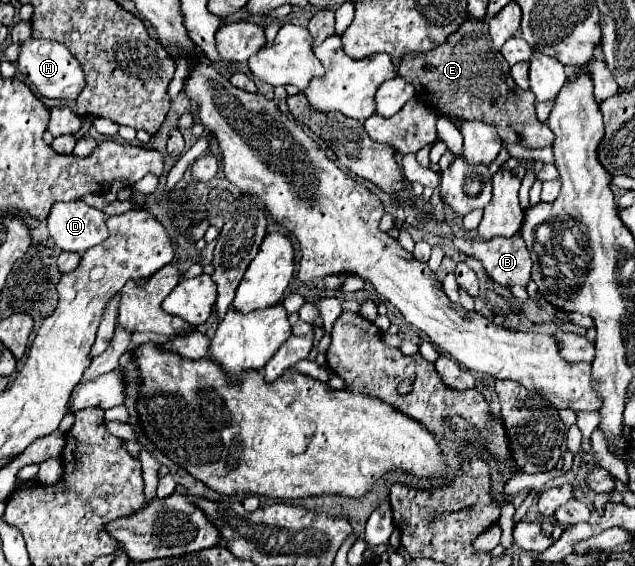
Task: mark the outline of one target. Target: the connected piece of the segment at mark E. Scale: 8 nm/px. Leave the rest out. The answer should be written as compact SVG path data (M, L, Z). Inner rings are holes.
M466 19L442 45L428 53L404 55L398 73L406 83L412 83L416 95L444 115L458 119L480 119L492 123L504 143L520 143L524 147L550 145L552 131L540 123L534 111L532 91L516 87L508 63L494 49L484 19Z

